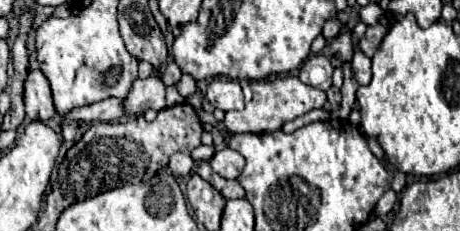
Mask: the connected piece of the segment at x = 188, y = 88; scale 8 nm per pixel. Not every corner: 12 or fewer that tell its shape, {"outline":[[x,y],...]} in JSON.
{"outline":[[181,74],[177,92],[187,100],[197,92],[197,82]]}

